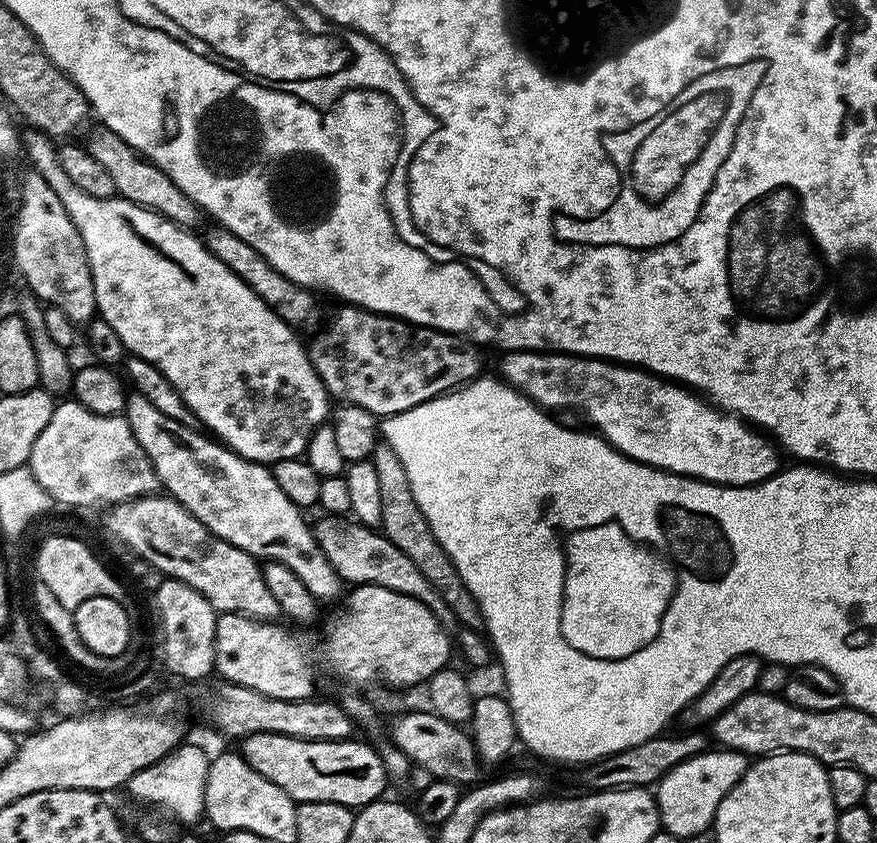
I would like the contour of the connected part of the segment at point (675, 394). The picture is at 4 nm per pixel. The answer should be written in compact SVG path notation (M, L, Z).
M505 351L500 360L499 379L512 388L519 388L525 396L528 396L534 403L545 410L552 408L577 408L580 412L588 415L588 420L593 429L603 436L608 443L614 445L624 456L631 460L637 460L643 464L649 464L660 468L664 472L676 472L679 476L692 476L695 480L708 480L711 484L726 484L729 488L745 488L747 484L763 484L771 476L781 471L780 456L782 452L779 447L763 431L757 430L753 425L743 421L731 412L723 411L713 406L705 397L697 394L693 389L665 380L662 376L655 376L653 372L647 372L644 368L633 368L631 364L618 364L610 360L597 360L587 356L572 356L569 352L514 352Z

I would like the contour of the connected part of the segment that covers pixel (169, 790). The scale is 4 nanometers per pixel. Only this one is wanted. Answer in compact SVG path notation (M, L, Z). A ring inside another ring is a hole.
M181 743L156 764L134 774L126 785L126 791L134 799L144 804L153 804L156 807L153 809L167 814L173 821L181 820L184 824L192 824L204 816L204 791L210 763L209 753L204 753L196 744L188 743Z

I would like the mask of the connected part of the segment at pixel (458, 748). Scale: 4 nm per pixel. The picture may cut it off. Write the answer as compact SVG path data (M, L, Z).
M431 710L404 712L401 716L394 717L392 730L390 726L390 739L396 747L400 748L403 754L406 754L406 757L412 761L417 769L425 768L429 772L427 774L429 777L438 780L449 780L461 786L475 785L481 779L480 768L482 769L482 761L479 754L476 753L476 747L471 735L461 725L452 724Z

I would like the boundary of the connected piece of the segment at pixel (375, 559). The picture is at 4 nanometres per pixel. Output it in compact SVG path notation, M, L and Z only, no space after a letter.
M327 514L321 515L321 517L321 520L315 521L314 524L316 541L322 554L326 554L330 566L334 566L341 581L348 583L349 580L349 585L352 586L357 584L386 586L386 590L406 594L425 604L445 629L452 630L452 627L454 627L453 629L457 627L458 621L454 610L450 610L450 606L446 606L442 594L438 594L438 590L434 590L432 583L423 576L422 570L418 570L418 566L414 566L414 561L406 558L406 554L402 554L402 550L398 550L398 546L394 546L394 542L390 542L379 531L370 529L355 519Z

